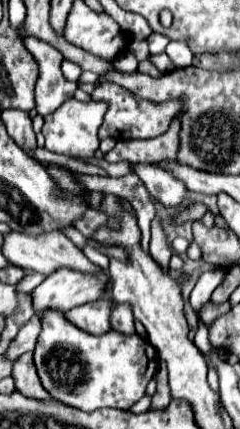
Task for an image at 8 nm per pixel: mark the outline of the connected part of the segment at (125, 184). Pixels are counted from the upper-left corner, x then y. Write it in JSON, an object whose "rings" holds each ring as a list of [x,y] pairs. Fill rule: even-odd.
{"rings":[[[72,173],[72,175],[76,179],[76,183],[88,191],[104,191],[104,193],[112,193],[112,195],[128,199],[136,211],[138,225],[142,231],[141,246],[145,252],[149,252],[150,225],[154,219],[154,205],[150,203],[144,183],[134,175],[126,175],[120,179],[94,177],[94,175],[84,175],[84,173]]]}

